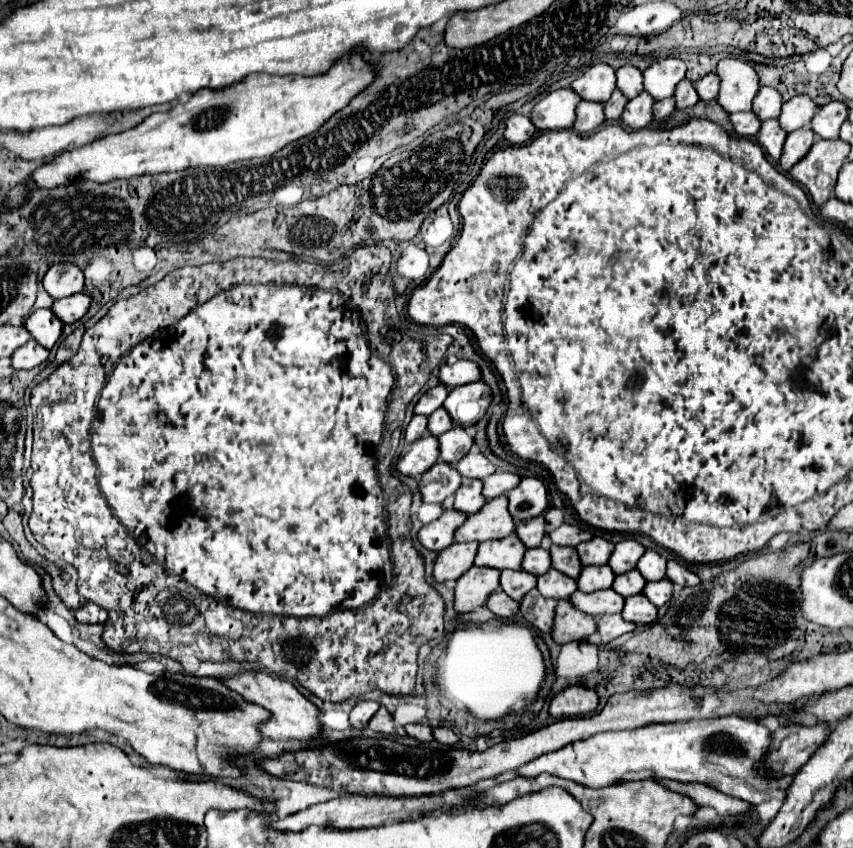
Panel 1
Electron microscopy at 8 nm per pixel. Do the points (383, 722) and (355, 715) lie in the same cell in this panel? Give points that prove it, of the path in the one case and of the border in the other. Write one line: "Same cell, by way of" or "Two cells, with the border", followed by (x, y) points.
Two cells, with the border (366, 730), (368, 722), (370, 722), (372, 716), (374, 716), (374, 714), (376, 714), (376, 712), (382, 706)

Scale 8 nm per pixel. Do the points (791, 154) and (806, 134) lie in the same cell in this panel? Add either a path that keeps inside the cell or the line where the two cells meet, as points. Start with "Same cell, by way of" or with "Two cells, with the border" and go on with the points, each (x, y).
Same cell, by way of (799, 144)

